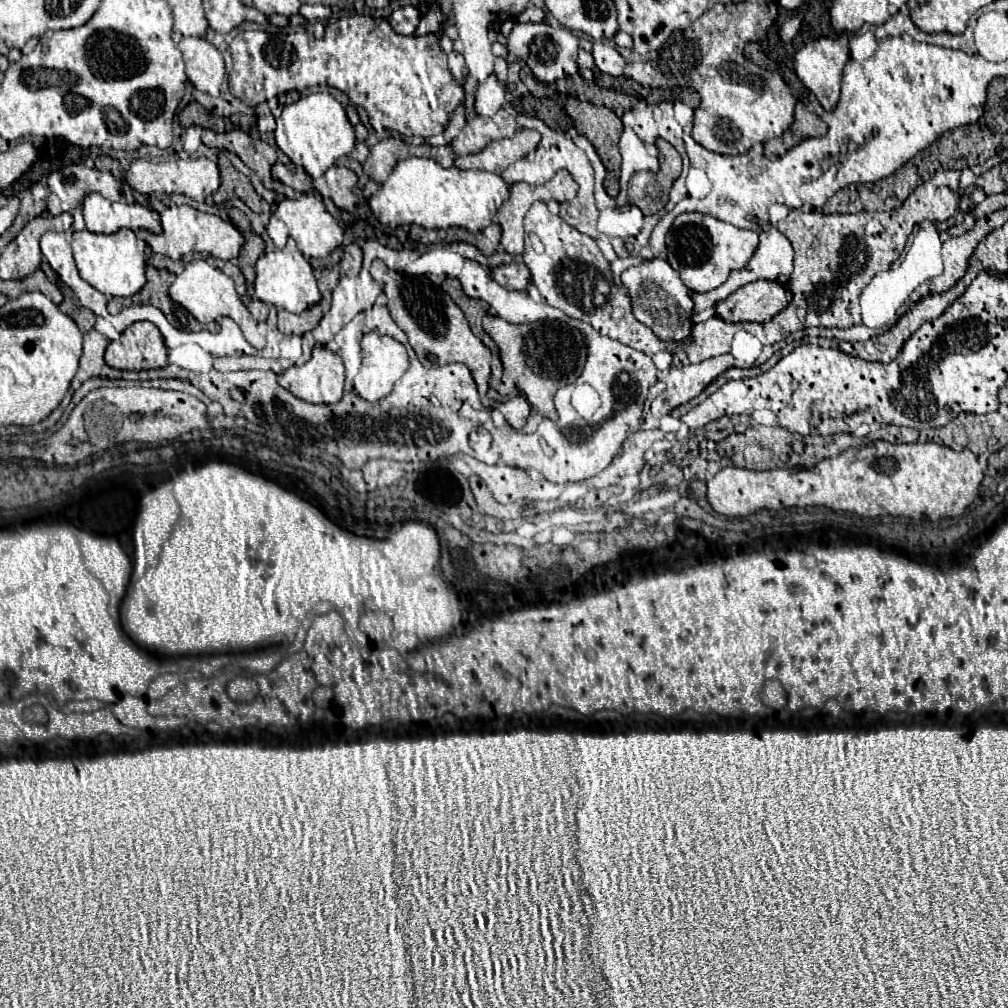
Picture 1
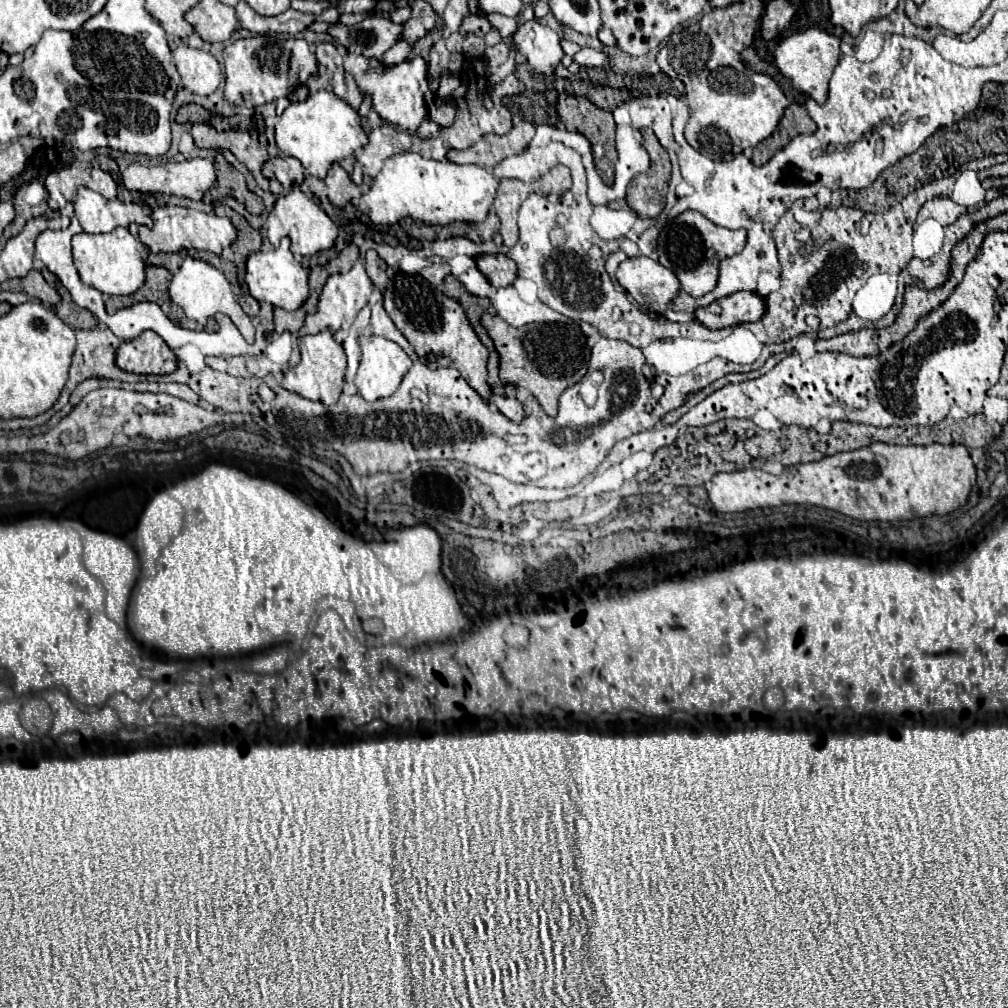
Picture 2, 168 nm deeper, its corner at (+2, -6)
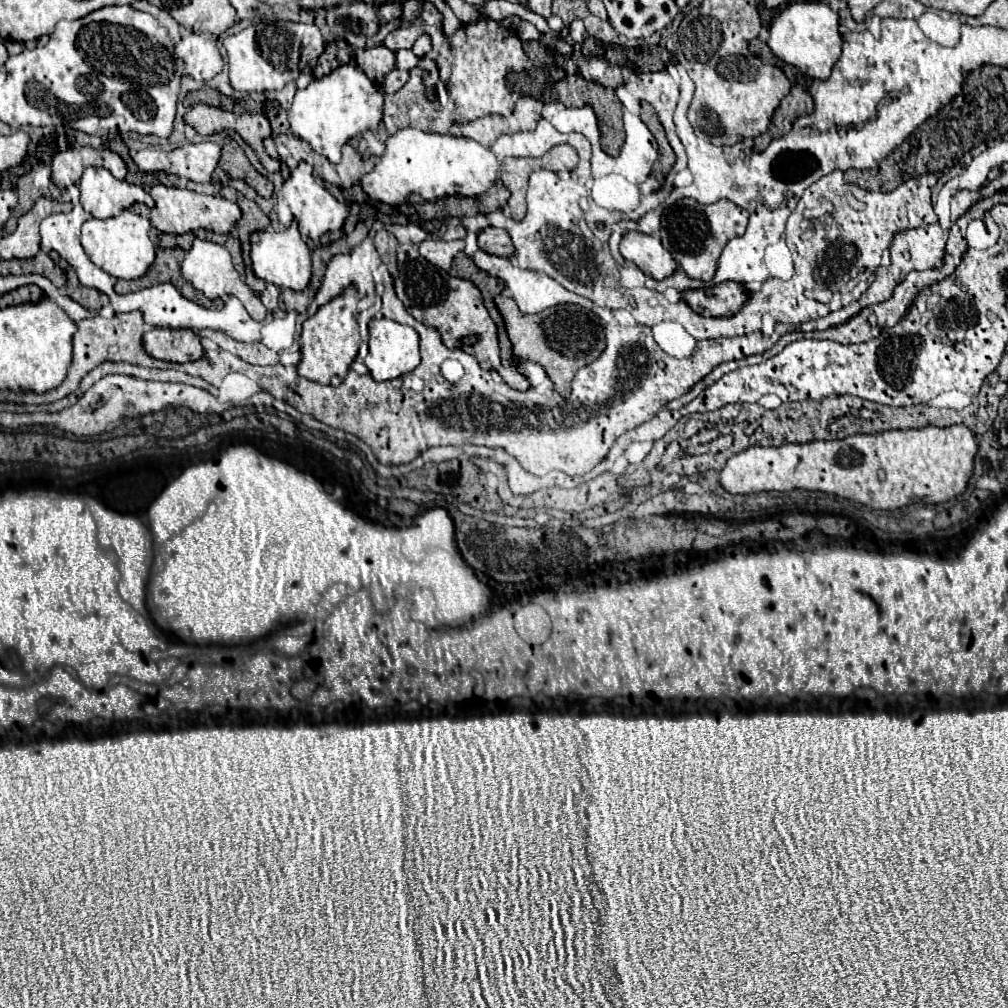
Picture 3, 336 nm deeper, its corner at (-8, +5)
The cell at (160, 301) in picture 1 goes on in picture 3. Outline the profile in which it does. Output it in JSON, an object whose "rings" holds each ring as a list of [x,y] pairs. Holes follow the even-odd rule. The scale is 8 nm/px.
{"rings":[[[180,247],[174,249],[158,249],[156,251],[156,261],[148,269],[148,273],[140,279],[142,287],[158,285],[158,283],[172,283],[186,299],[202,305],[202,307],[214,307],[216,303],[210,303],[202,293],[198,293],[188,281],[182,279],[180,275],[180,265],[184,259],[184,251]]]}

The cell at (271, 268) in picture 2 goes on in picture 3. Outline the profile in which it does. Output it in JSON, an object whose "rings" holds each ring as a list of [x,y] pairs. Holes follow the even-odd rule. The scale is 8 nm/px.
{"rings":[[[280,191],[277,193],[277,201],[275,207],[278,219],[277,225],[272,222],[268,227],[271,231],[256,231],[250,237],[250,241],[252,241],[252,267],[254,267],[254,273],[260,279],[264,279],[266,283],[272,283],[272,285],[276,285],[280,289],[304,291],[308,287],[308,283],[310,283],[310,277],[312,277],[310,249],[300,239],[298,223],[294,221],[296,219],[292,215],[292,209],[288,207],[288,203],[280,195]]]}

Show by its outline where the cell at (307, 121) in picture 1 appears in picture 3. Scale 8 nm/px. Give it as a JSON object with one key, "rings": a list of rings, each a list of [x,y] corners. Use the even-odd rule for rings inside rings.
{"rings":[[[342,65],[322,79],[314,79],[306,89],[298,89],[292,109],[288,113],[290,129],[296,137],[308,141],[318,155],[324,155],[330,163],[340,163],[340,149],[352,137],[376,129],[382,121],[384,91],[372,83],[360,67]]]}

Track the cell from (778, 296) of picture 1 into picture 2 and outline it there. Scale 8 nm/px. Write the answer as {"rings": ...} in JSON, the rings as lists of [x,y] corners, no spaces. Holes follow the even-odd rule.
{"rings":[[[736,292],[714,300],[704,308],[694,310],[694,318],[710,330],[730,328],[744,322],[756,322],[762,318],[766,306],[764,300],[754,292]]]}

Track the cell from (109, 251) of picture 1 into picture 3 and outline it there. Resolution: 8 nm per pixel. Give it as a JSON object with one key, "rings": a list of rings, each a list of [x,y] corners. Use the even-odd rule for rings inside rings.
{"rings":[[[128,209],[122,211],[118,217],[110,217],[104,221],[90,217],[82,225],[82,247],[90,257],[90,261],[96,267],[104,269],[108,275],[116,279],[138,279],[148,271],[156,255],[156,247],[150,241],[148,231],[150,231],[150,221]]]}

